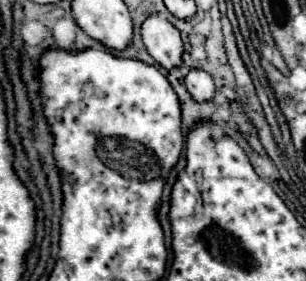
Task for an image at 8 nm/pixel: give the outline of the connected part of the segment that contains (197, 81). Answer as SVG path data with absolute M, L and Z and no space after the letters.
M199 68L189 70L189 74L185 76L185 88L197 102L211 100L215 94L215 82L213 82L211 74L207 74L205 70L199 70Z

